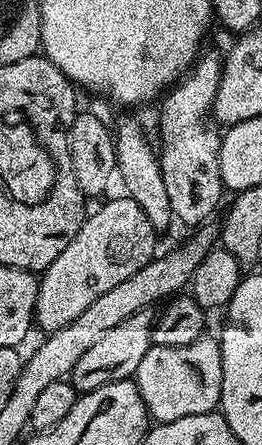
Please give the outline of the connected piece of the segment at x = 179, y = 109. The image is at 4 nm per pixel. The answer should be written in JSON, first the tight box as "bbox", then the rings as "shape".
{"bbox":[158,53,226,228],"shape":[[[201,53],[193,62],[191,70],[158,102],[161,142],[158,157],[162,180],[166,180],[166,193],[170,196],[173,219],[177,223],[185,222],[191,228],[207,223],[204,221],[216,209],[221,209],[220,197],[226,194],[218,164],[222,134],[210,121],[212,101],[214,96],[218,96],[218,84],[223,71],[224,63],[219,53]]]}

